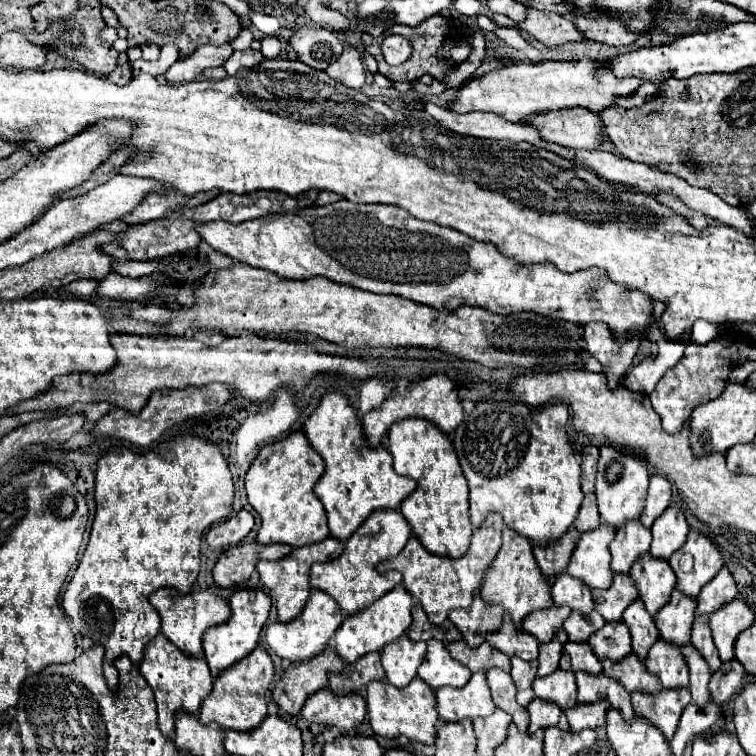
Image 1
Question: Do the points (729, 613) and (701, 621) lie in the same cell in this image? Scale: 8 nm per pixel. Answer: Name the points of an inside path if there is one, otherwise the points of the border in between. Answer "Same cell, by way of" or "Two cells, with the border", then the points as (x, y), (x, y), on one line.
Two cells, with the border (709, 615), (709, 623), (712, 631), (713, 641), (715, 647), (718, 649), (720, 658), (722, 659), (723, 663)

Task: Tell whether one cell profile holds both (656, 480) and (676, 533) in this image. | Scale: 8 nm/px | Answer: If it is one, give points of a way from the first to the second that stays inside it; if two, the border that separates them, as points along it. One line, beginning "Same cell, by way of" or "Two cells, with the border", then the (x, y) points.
Two cells, with the border (650, 529), (655, 524), (655, 521), (662, 515), (662, 512), (665, 512), (666, 508), (668, 508), (668, 506), (671, 506), (671, 503), (674, 502)

